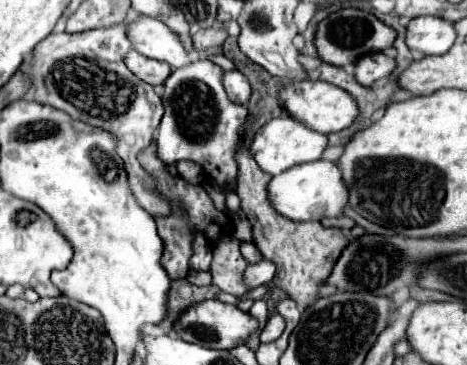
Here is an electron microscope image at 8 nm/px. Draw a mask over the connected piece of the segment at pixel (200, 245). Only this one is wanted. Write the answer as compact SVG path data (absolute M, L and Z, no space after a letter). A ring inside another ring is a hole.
M195 233L195 237L193 237L193 257L189 261L189 267L197 269L197 271L209 271L209 265L211 265L211 245L203 237L203 233Z

